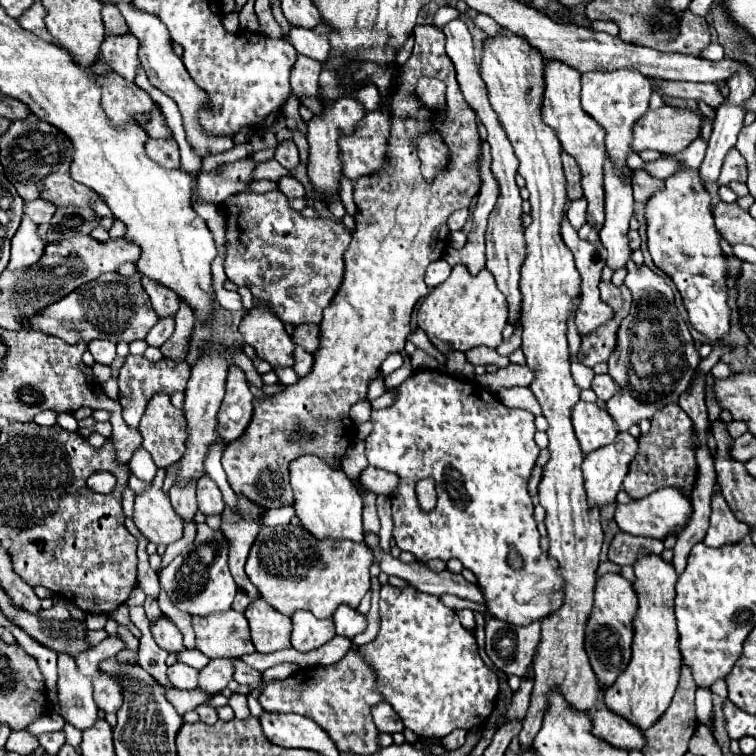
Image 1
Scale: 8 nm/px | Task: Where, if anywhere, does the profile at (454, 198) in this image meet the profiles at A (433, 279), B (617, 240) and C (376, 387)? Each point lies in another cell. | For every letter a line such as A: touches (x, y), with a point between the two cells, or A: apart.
A: touches (425, 272)
B: apart
C: touches (370, 380)

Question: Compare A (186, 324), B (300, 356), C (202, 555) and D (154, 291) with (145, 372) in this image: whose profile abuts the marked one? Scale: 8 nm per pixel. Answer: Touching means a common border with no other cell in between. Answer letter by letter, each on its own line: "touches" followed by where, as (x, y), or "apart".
A: touches (174, 359)
B: apart
C: apart
D: apart

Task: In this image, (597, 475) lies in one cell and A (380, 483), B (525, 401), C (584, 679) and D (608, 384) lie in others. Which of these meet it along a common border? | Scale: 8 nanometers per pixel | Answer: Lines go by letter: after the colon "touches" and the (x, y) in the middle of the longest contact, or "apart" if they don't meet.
A: apart
B: apart
C: touches (585, 486)
D: apart

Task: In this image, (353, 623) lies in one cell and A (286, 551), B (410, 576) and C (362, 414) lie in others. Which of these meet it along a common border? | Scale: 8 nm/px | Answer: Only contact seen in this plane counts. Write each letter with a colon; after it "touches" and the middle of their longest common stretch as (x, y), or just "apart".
A: touches (341, 604)
B: apart
C: apart

